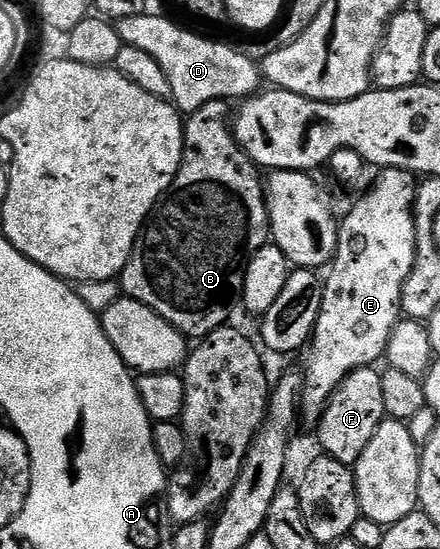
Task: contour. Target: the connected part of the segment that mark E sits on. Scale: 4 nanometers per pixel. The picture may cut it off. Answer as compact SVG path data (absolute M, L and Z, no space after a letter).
M395 167L379 170L370 192L347 213L341 216L338 229L338 248L324 275L320 317L314 326L306 355L306 371L302 375L300 419L304 424L316 425L326 411L326 404L353 371L374 367L377 359L386 354L388 337L402 315L402 286L412 273L416 257L416 229L414 228L414 188L416 179L409 171Z

